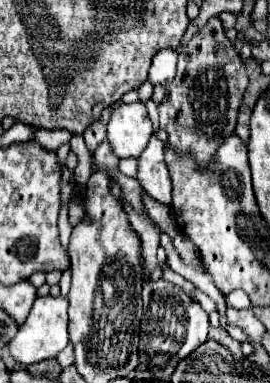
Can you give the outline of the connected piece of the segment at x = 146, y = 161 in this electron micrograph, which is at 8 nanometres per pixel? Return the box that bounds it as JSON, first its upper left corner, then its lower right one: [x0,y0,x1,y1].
[136,135,172,205]

